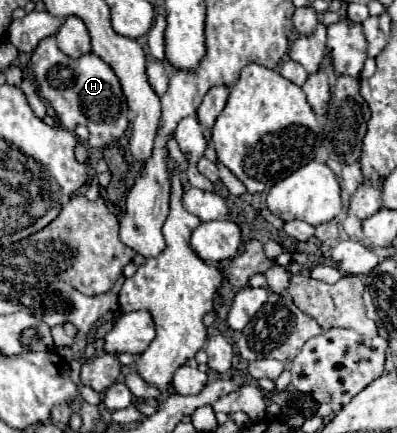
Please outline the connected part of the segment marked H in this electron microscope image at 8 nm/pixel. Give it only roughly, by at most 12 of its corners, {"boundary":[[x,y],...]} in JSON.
{"boundary":[[54,36],[30,68],[38,94],[92,148],[126,134],[118,76],[90,52],[74,60]]}

